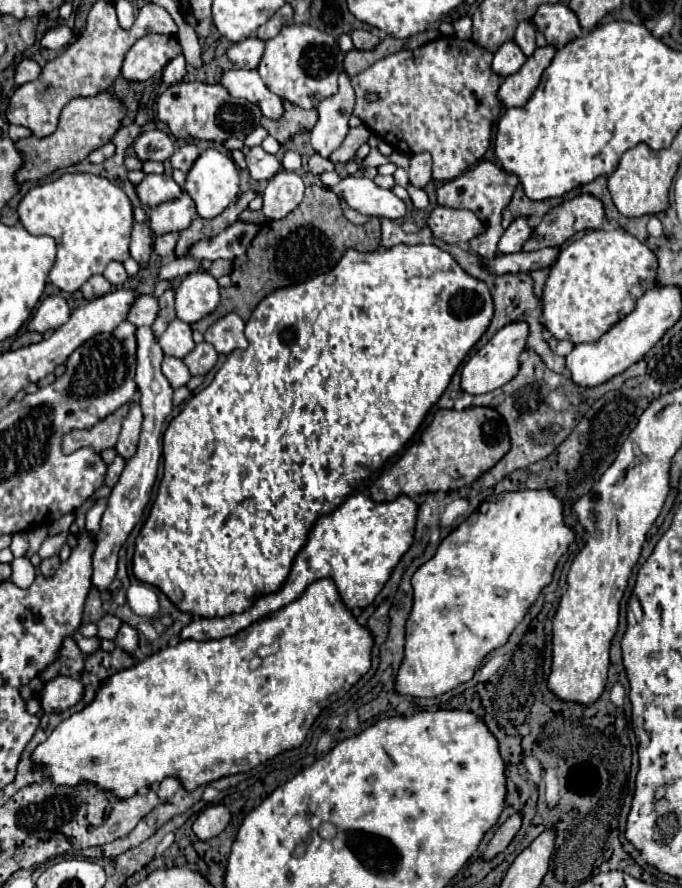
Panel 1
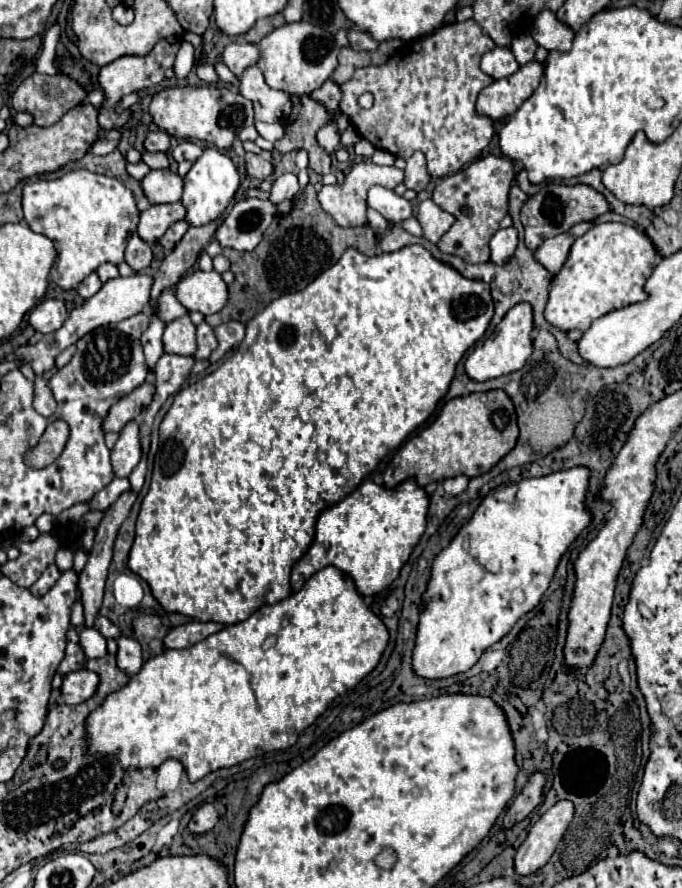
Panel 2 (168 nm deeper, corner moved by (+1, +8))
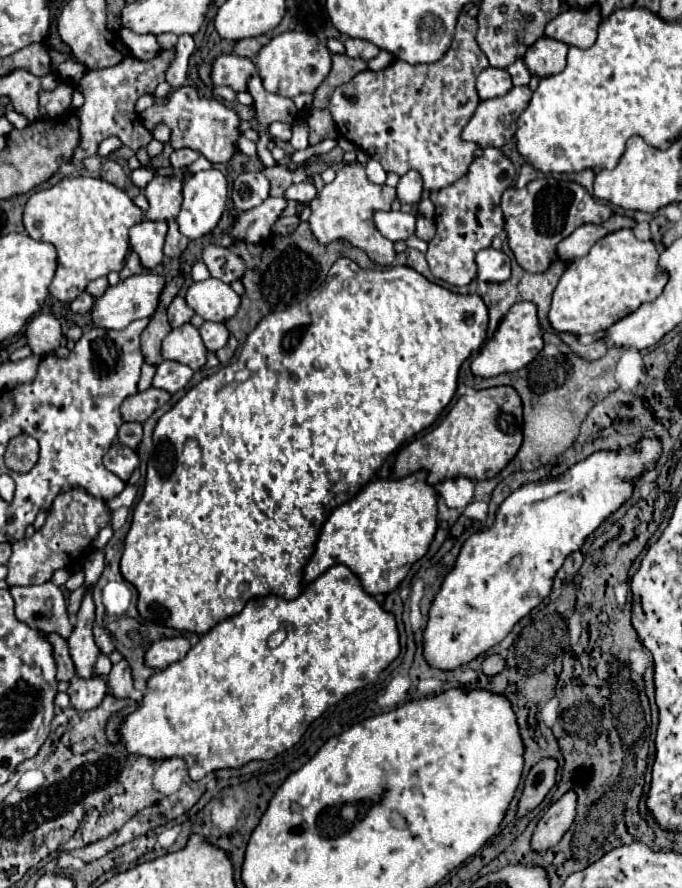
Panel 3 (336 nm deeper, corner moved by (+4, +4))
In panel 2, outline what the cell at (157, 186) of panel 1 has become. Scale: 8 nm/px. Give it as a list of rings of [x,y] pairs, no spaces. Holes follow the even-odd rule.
[[[152,169],[140,183],[152,205],[174,203],[182,197],[182,177],[170,169]]]

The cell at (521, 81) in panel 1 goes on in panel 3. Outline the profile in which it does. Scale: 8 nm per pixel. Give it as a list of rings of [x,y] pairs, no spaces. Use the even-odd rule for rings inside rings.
[[[513,87],[507,95],[481,101],[471,121],[465,125],[461,139],[473,141],[481,149],[503,147],[515,135],[515,121],[529,105],[529,87]]]

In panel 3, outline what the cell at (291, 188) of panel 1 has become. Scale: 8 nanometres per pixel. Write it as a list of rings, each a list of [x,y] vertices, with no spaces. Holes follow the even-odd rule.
[[[309,181],[291,185],[291,187],[285,191],[285,197],[287,197],[287,199],[293,199],[293,201],[313,201],[315,195],[317,195],[317,189],[315,189],[315,185],[309,183]]]

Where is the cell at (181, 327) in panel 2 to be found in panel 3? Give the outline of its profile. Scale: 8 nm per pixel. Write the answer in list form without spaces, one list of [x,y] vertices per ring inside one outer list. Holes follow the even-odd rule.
[[[185,323],[163,339],[163,359],[183,363],[197,371],[207,361],[207,347],[203,345],[199,331],[191,323]]]

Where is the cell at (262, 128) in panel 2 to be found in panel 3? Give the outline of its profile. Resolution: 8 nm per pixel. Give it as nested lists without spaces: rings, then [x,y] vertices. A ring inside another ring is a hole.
[[[275,123],[269,127],[271,135],[281,139],[281,141],[289,141],[291,139],[291,125],[289,123]]]

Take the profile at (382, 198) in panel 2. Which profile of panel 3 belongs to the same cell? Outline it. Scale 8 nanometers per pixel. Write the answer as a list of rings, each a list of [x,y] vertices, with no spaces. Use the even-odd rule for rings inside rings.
[[[377,211],[375,225],[389,241],[407,241],[415,235],[415,215],[403,211]]]

